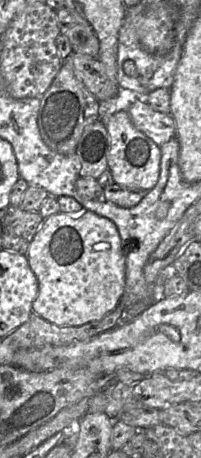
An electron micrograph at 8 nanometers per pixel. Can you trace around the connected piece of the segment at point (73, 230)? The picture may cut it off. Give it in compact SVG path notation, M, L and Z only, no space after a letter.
M88 210L79 214L58 212L43 220L26 256L39 285L32 312L44 320L57 326L79 327L100 321L119 305L125 290L126 257L118 229L111 220Z

